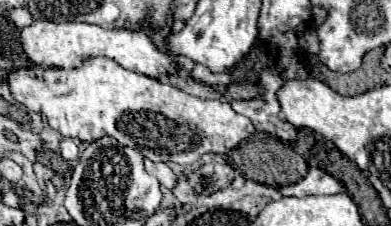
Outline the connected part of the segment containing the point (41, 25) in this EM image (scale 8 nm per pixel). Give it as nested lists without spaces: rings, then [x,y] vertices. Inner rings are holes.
[[[34,20],[30,26],[20,28],[20,42],[26,56],[40,66],[56,66],[56,68],[76,68],[82,64],[86,56],[106,56],[118,62],[122,68],[128,68],[138,74],[146,74],[152,78],[160,78],[164,74],[172,74],[174,58],[160,52],[150,36],[130,30],[106,30],[94,24],[78,24],[78,22],[50,22],[50,20]]]

